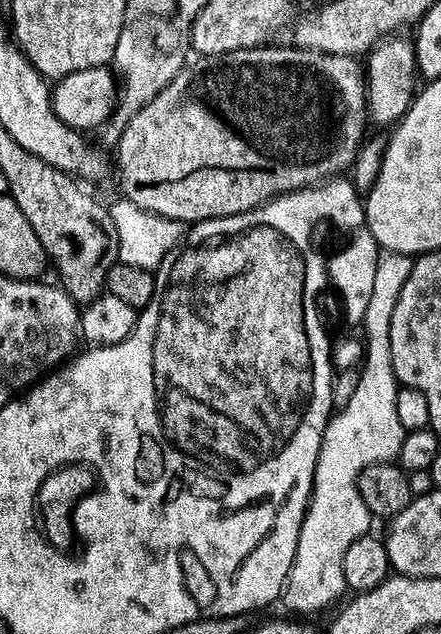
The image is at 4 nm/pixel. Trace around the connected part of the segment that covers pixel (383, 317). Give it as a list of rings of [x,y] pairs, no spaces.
[[[380,251],[378,266],[374,266],[374,291],[370,293],[370,303],[366,306],[366,314],[362,321],[362,339],[366,358],[362,368],[362,378],[358,378],[358,387],[354,389],[350,402],[339,409],[329,419],[328,425],[320,439],[318,462],[314,466],[314,482],[312,496],[308,499],[308,513],[304,515],[302,530],[298,534],[298,550],[294,554],[292,569],[288,581],[284,583],[282,604],[289,608],[289,613],[320,612],[328,608],[340,595],[346,592],[346,577],[342,574],[342,561],[346,558],[346,550],[354,543],[354,538],[369,535],[368,528],[374,523],[372,512],[362,502],[362,494],[358,490],[356,480],[362,470],[371,464],[392,462],[400,455],[400,447],[405,438],[402,422],[398,422],[398,394],[401,385],[398,383],[390,354],[390,318],[394,318],[394,306],[398,306],[398,294],[402,294],[402,286],[406,286],[406,278],[412,273],[413,257],[401,252]]]

